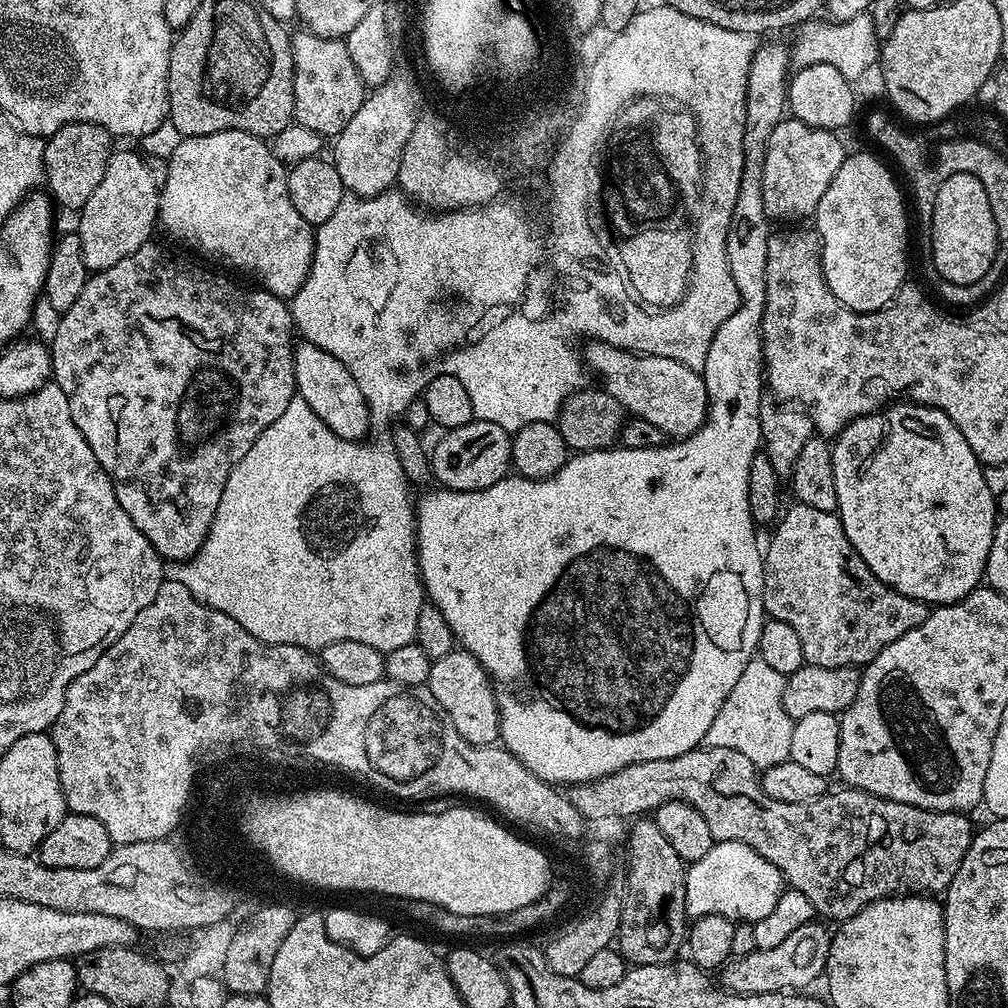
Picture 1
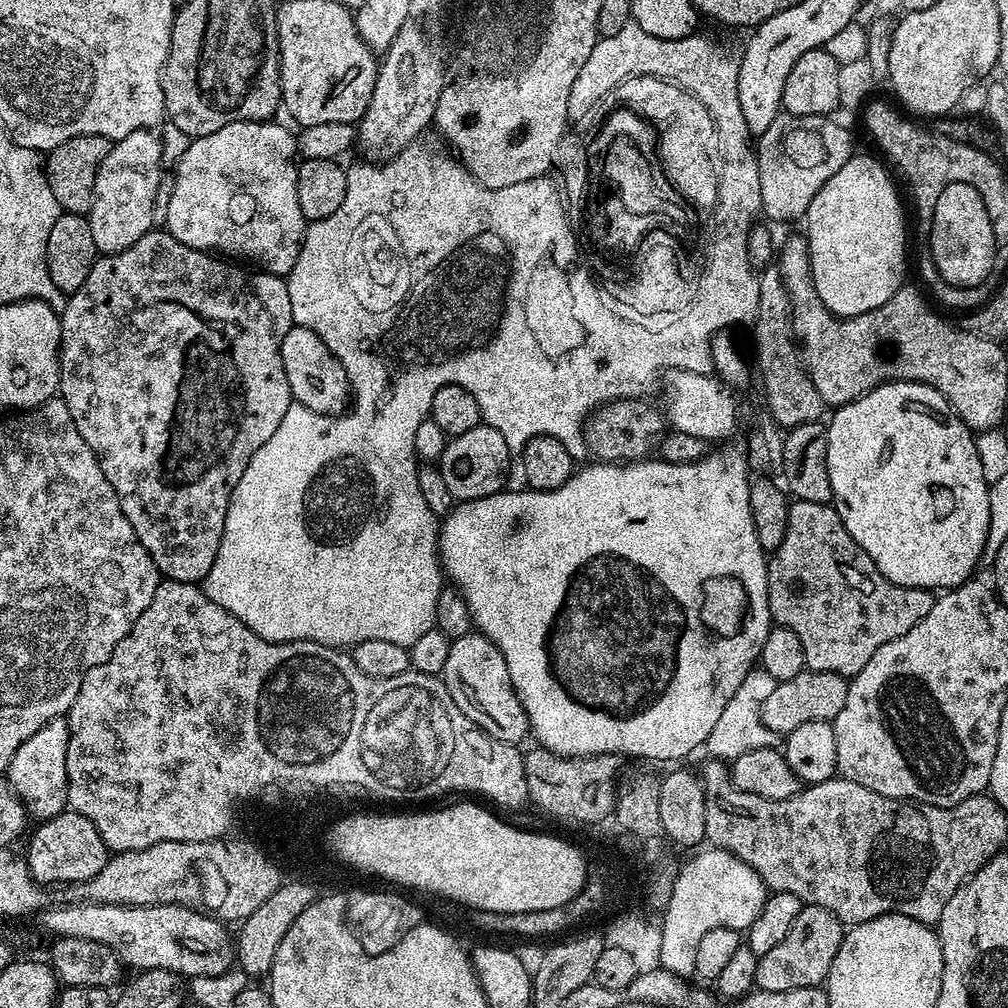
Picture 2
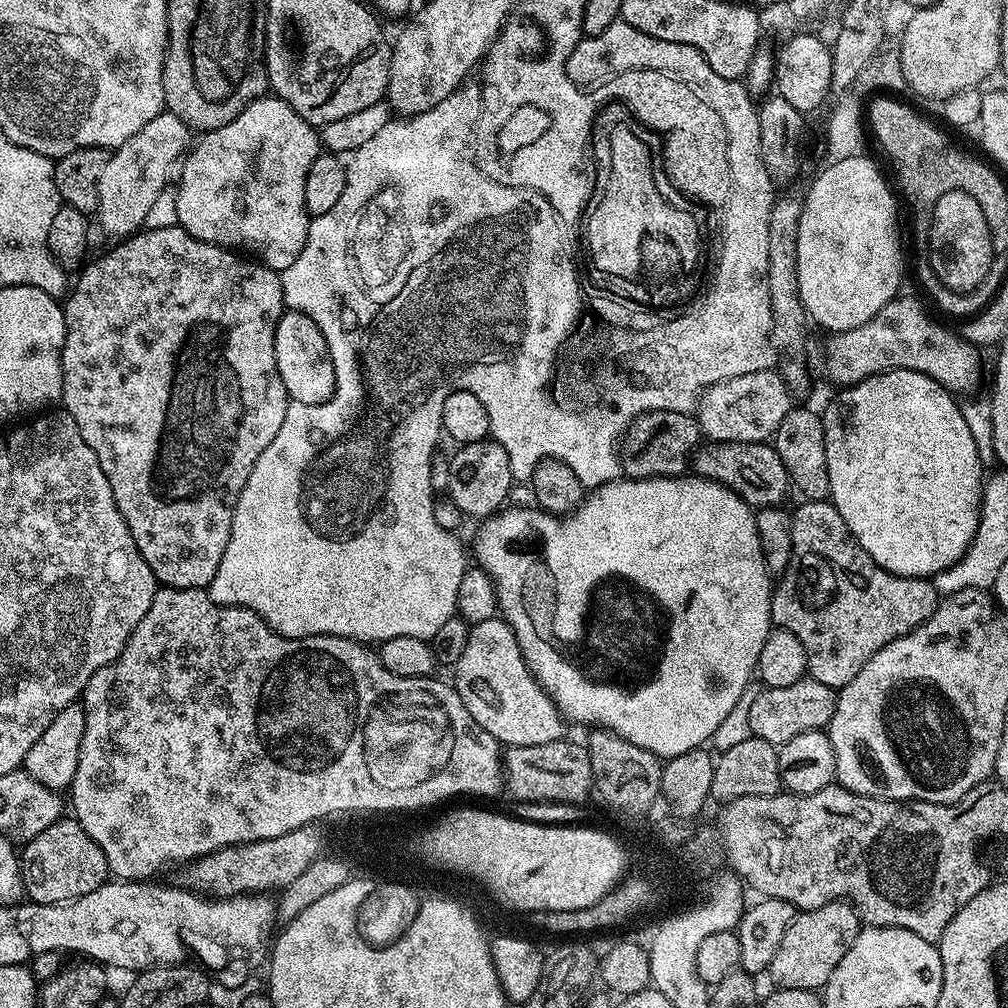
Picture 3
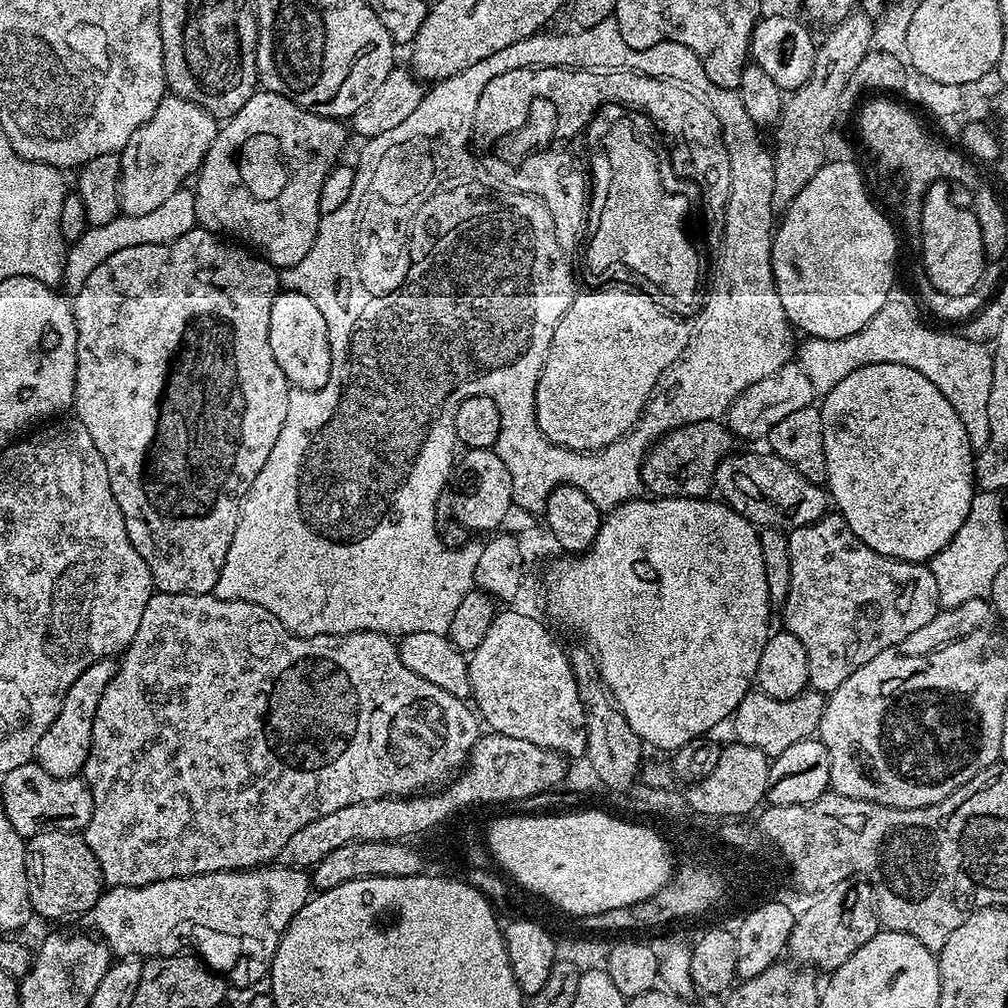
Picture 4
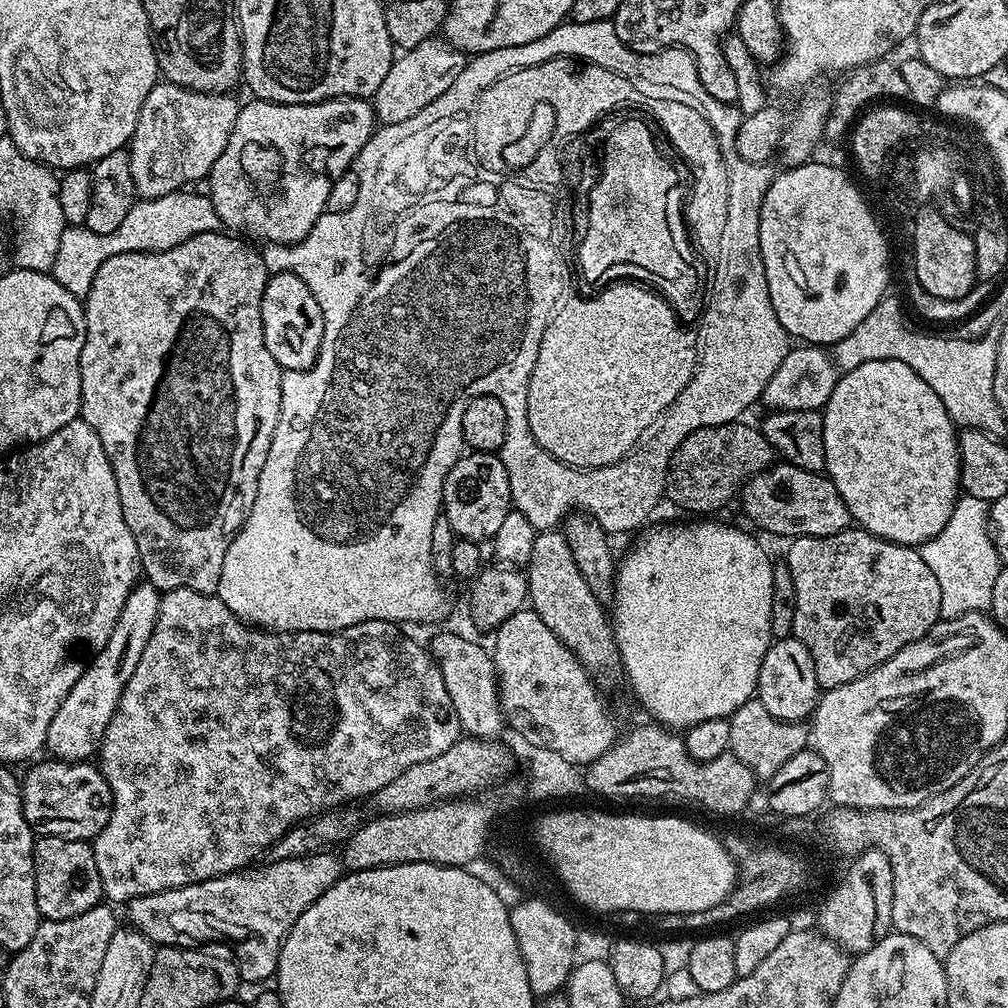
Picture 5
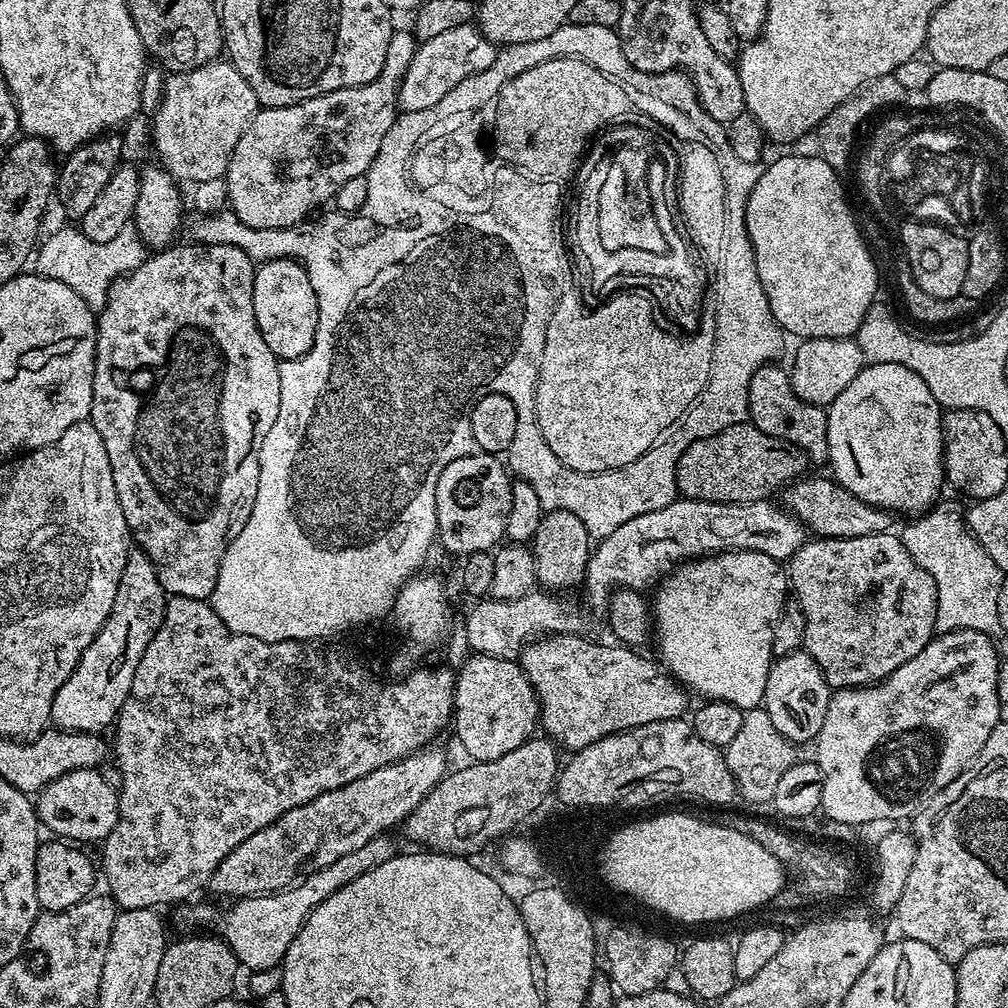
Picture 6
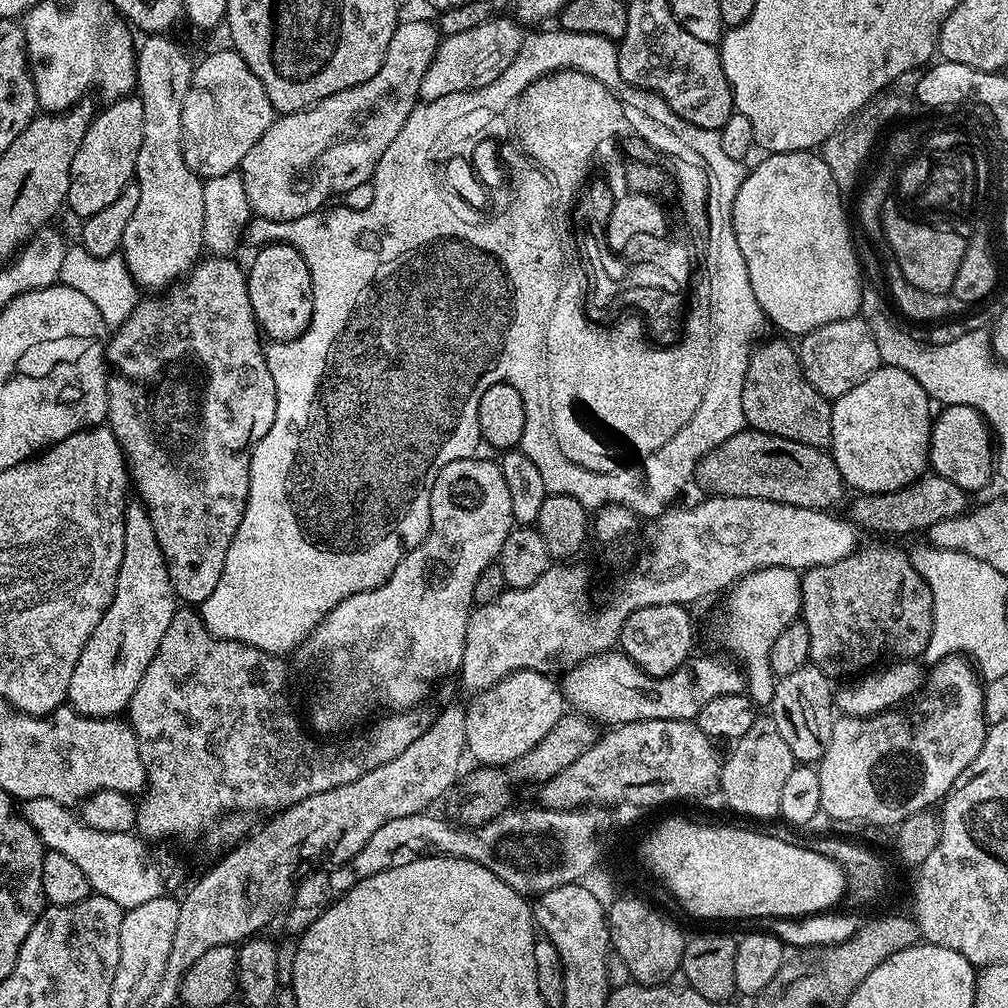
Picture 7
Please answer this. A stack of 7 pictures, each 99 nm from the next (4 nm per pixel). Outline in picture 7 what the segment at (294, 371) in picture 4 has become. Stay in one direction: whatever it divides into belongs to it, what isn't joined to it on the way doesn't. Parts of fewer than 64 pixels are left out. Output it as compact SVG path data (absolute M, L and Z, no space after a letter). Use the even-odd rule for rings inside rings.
M269 243L255 254L257 256L253 258L252 265L247 265L246 275L256 323L269 341L297 340L312 324L314 298L311 272L302 254L292 245Z

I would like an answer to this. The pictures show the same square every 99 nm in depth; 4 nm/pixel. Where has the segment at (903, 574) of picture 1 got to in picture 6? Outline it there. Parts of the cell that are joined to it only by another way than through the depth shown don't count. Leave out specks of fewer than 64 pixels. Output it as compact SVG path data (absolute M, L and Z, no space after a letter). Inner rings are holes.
M868 364L854 378L854 382L850 382L850 386L846 386L846 390L842 390L842 394L838 394L838 398L834 398L834 402L827 405L828 414L828 464L832 468L831 475L846 490L850 490L850 494L854 494L858 498L862 498L862 502L866 502L875 508L884 508L887 512L899 514L899 512L914 512L912 514L920 514L925 510L931 509L937 503L936 495L940 492L940 487L945 487L946 477L944 474L944 417L940 403L934 398L934 394L930 394L930 386L926 386L926 382L922 382L922 378L918 378L918 374L914 374L914 370L906 370L906 366L898 366L897 364Z

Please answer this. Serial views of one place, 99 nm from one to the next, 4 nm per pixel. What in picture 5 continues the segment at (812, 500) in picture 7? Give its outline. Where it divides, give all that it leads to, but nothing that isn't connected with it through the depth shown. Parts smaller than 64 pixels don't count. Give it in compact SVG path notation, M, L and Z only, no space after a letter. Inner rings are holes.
M745 422L710 426L702 430L694 430L678 446L668 469L668 484L664 488L667 503L677 504L684 512L700 512L696 514L716 514L719 508L727 506L731 500L737 499L744 483L760 472L765 472L774 463L774 453L770 442L766 442L763 431L759 427L751 428Z

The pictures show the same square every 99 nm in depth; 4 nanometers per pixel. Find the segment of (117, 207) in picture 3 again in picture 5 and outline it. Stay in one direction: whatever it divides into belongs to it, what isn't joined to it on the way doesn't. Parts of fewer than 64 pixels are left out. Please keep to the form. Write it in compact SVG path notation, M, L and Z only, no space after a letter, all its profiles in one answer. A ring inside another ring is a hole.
M157 82L152 87L150 94L146 94L146 102L142 102L142 110L138 114L136 129L130 141L130 172L134 174L137 197L157 199L207 177L214 162L218 162L222 150L226 150L226 142L240 113L241 105L236 104L234 97L222 92L195 92L167 82Z

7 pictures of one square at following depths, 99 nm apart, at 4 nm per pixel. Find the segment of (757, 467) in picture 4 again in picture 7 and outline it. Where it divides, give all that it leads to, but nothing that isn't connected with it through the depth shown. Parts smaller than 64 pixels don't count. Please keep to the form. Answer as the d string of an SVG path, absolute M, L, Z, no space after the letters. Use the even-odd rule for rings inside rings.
M925 474L910 486L893 492L874 492L860 494L857 500L849 506L846 512L847 519L857 528L872 532L881 532L884 536L904 536L907 532L923 533L934 522L962 516L969 511L969 493L963 492L954 482L935 474Z

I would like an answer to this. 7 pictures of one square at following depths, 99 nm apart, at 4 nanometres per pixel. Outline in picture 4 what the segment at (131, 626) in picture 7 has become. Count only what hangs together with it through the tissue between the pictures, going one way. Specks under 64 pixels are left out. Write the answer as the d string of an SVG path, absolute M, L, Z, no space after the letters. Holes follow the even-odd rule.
M109 658L92 664L78 679L74 686L66 690L66 702L62 702L62 710L58 710L58 718L50 722L50 730L42 734L36 747L35 763L46 770L46 774L54 774L54 778L70 778L80 776L84 771L84 763L90 754L90 738L94 730L94 714L98 714L98 702L102 698L102 690L110 682L113 672L116 670L117 661Z

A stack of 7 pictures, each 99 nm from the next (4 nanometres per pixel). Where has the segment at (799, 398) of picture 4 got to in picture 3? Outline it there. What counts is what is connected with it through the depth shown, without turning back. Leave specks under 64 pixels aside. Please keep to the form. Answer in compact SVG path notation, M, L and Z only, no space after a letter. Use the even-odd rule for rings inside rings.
M769 366L762 370L754 370L754 374L742 374L729 380L718 382L700 397L698 419L700 431L709 441L722 442L758 442L771 441L775 437L782 418L794 407L793 393L789 392L784 379L780 377L775 367Z

